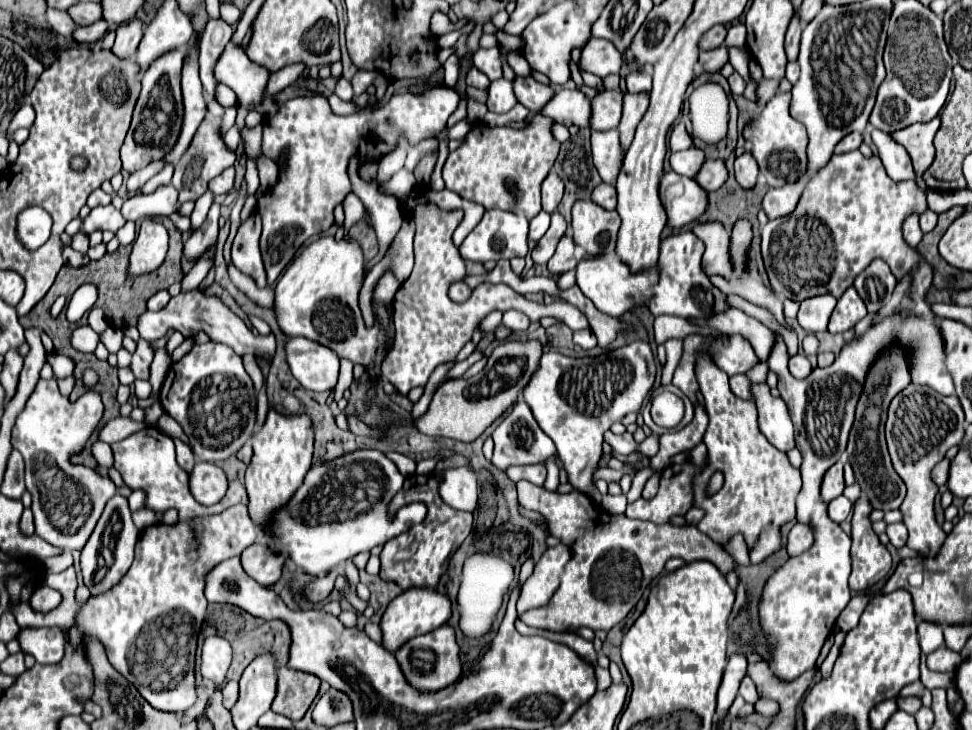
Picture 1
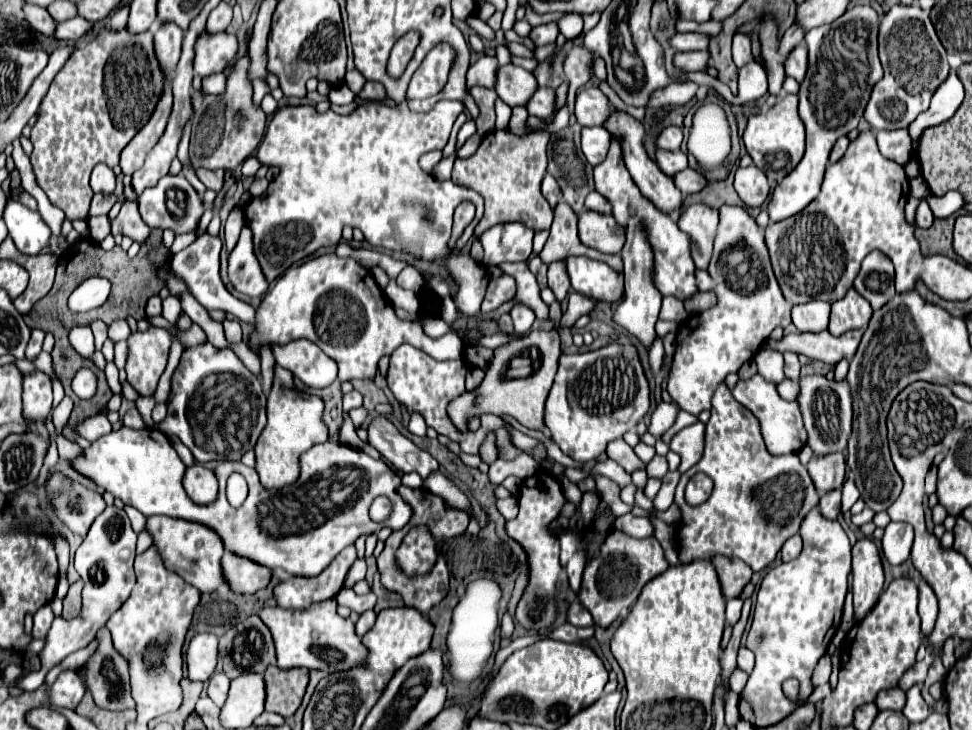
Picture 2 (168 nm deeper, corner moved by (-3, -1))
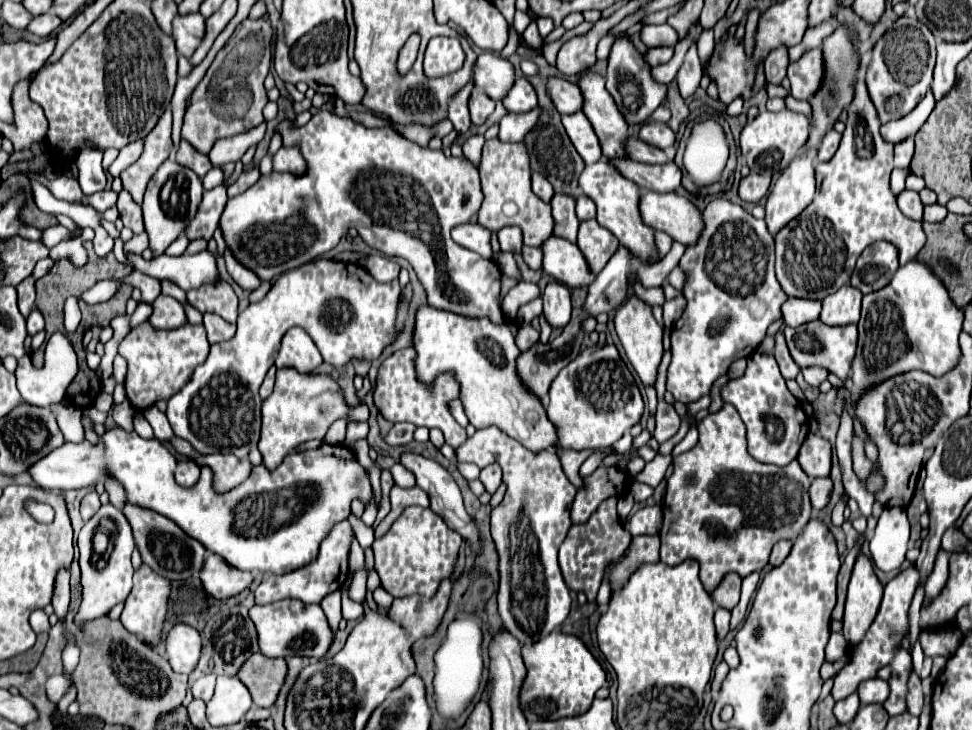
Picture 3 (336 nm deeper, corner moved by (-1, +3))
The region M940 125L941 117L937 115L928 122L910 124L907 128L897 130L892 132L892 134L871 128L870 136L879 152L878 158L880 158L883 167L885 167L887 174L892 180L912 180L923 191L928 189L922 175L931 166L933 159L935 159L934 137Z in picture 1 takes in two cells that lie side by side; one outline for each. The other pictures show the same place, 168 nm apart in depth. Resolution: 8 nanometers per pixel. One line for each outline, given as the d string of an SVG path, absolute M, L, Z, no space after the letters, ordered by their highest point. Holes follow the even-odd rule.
M940 115L924 123L914 123L892 132L892 138L909 153L912 166L918 176L931 166L935 159L934 137L941 125Z
M871 128L871 138L877 147L878 158L892 180L912 180L917 187L926 191L927 184L922 176L918 176L912 166L912 160L904 146L893 140L892 134Z

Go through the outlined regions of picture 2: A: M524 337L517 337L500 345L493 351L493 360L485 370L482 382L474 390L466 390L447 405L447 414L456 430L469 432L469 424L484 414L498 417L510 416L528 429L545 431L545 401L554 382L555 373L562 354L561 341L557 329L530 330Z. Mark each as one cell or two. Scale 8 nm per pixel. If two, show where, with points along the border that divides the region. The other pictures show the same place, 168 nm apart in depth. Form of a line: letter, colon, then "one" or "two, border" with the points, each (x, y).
A: one

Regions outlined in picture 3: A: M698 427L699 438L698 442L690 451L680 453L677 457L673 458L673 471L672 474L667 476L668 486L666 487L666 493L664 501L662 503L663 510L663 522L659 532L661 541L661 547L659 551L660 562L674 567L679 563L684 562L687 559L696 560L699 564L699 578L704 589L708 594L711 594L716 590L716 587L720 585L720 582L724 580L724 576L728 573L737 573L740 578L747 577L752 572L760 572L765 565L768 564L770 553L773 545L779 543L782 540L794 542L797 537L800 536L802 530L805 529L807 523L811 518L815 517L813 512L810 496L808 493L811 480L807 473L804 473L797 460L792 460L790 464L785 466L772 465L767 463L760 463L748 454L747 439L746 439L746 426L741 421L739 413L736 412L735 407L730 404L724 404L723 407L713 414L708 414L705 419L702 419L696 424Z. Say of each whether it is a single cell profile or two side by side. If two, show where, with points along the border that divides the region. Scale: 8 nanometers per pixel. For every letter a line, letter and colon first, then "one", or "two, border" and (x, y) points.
A: one

